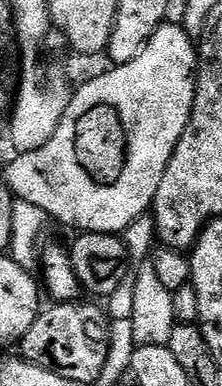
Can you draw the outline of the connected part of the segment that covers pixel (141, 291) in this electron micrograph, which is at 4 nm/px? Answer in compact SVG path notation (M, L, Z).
M150 215L141 216L132 222L121 235L132 261L143 260L143 262L140 264L136 276L134 273L135 284L128 282L117 286L117 290L113 290L113 294L106 297L105 311L112 321L117 319L131 320L133 338L137 346L140 344L168 345L177 321L174 316L173 293L158 281L157 270L154 269L153 262L148 258L157 244L154 219Z

